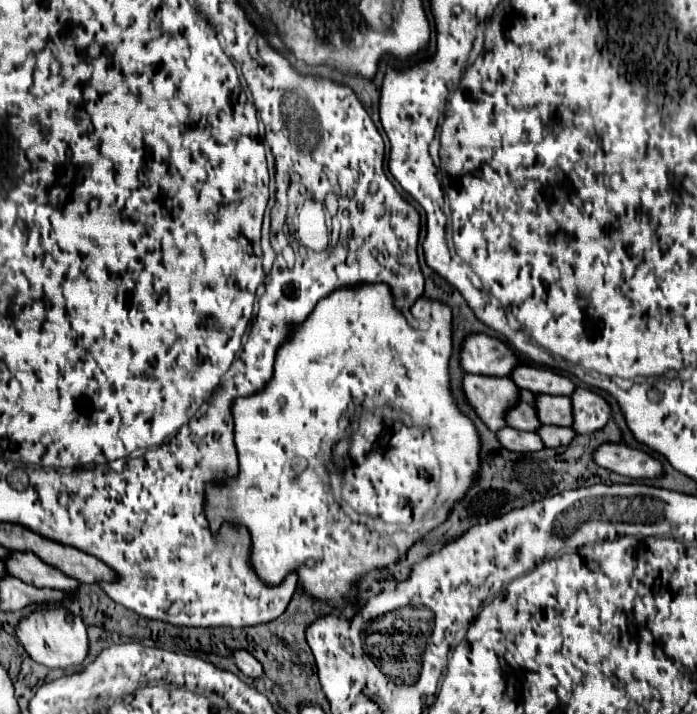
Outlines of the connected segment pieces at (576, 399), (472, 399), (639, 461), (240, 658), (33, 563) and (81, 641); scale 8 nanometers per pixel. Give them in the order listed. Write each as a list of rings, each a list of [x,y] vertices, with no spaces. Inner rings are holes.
[[[578,387],[572,395],[574,405],[574,431],[576,433],[594,433],[602,429],[612,413],[612,407],[608,401],[598,395],[596,391],[590,391],[586,387]]]
[[[466,375],[464,393],[468,397],[468,403],[476,409],[478,417],[488,425],[488,429],[500,431],[508,425],[504,421],[504,413],[508,413],[508,409],[516,405],[520,389],[510,377]]]
[[[620,443],[600,445],[594,453],[594,461],[604,469],[632,479],[658,479],[664,475],[664,467],[656,457]]]
[[[236,651],[236,655],[234,655],[234,663],[238,665],[238,669],[240,669],[246,677],[256,679],[256,677],[262,677],[262,675],[264,675],[262,665],[260,665],[248,651]]]
[[[14,551],[6,561],[6,569],[10,575],[14,575],[34,587],[50,587],[50,589],[62,589],[62,591],[74,591],[80,587],[80,581],[76,581],[76,579],[64,575],[60,569],[40,561],[34,553]]]
[[[62,607],[34,611],[24,617],[16,627],[16,639],[36,663],[42,663],[50,669],[66,669],[72,665],[80,665],[88,655],[88,633],[84,621]]]

